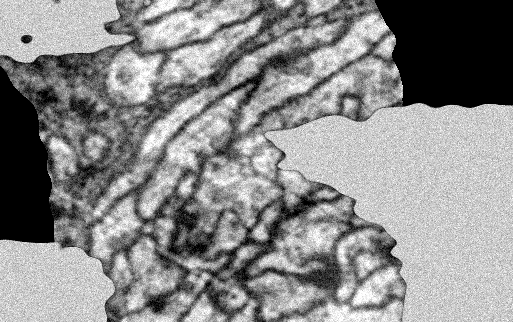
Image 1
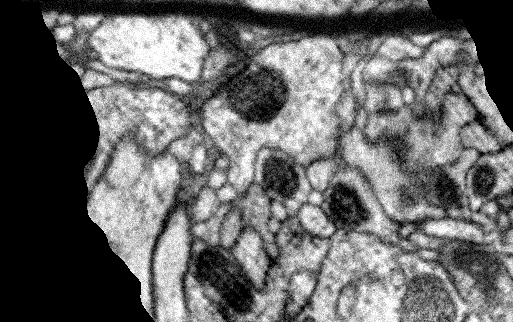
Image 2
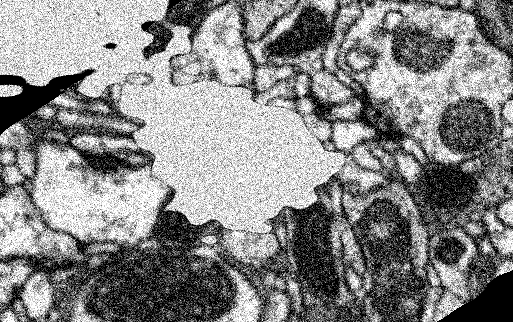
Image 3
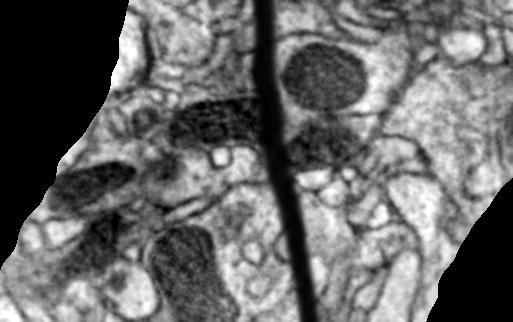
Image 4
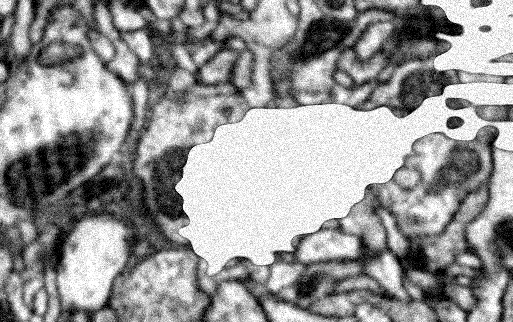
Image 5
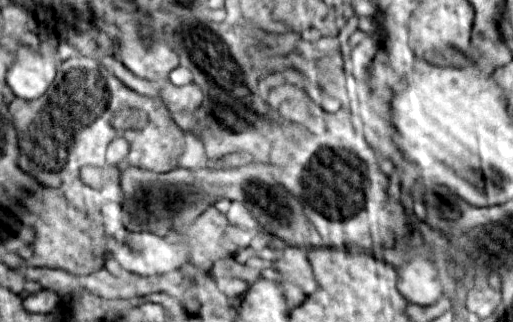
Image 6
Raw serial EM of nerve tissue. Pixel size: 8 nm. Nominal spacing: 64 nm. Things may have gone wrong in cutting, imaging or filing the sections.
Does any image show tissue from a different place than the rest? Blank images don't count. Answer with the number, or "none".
1

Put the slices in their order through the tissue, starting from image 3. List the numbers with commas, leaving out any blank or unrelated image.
3, 2, 5, 6, 4

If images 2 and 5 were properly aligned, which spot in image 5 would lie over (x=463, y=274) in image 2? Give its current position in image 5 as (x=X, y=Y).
(x=412, y=51)

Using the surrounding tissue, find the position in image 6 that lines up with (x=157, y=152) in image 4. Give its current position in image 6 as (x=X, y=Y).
(x=161, y=22)

